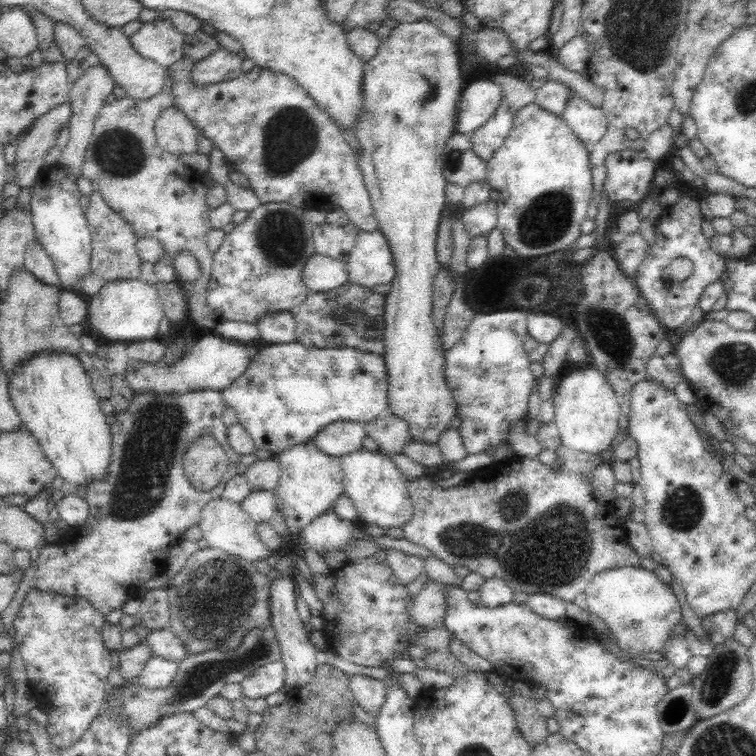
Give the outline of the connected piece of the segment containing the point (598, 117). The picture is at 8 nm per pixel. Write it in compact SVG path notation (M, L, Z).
M575 92L568 96L561 117L590 153L606 134L608 119L601 107L594 107Z

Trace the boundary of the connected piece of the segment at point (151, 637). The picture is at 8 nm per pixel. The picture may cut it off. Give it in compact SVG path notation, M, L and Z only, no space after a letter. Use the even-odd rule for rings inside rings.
M171 628L152 631L141 641L148 646L152 656L161 657L176 664L188 658L188 652L182 641L173 633Z

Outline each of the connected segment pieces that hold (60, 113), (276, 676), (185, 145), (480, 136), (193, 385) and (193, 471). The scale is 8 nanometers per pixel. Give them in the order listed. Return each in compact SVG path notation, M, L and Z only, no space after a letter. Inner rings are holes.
M69 102L51 108L38 117L29 128L28 134L17 142L15 161L13 162L14 182L20 188L30 188L45 166L48 150L55 146L56 135L62 125L69 124L71 110Z
M268 662L252 671L241 682L244 697L265 698L285 687L284 663Z
M172 105L164 109L154 121L154 134L157 145L172 154L190 154L197 152L196 139L198 129L192 121Z
M500 102L496 112L472 134L472 149L482 160L487 161L497 148L502 146L512 128L514 112L508 110L506 102Z
M220 334L205 335L194 342L184 356L170 364L162 366L161 362L150 363L134 359L128 361L126 366L126 381L133 393L156 392L161 396L194 392L194 390L222 390L226 389L234 380L237 380L250 366L258 348L254 343L239 343L225 339Z
M213 432L202 434L184 454L183 470L192 487L207 491L221 482L229 459Z

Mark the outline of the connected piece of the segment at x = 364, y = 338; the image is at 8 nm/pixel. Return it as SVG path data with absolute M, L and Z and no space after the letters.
M350 281L326 292L311 293L297 306L295 341L308 348L350 347L383 356L385 297Z

